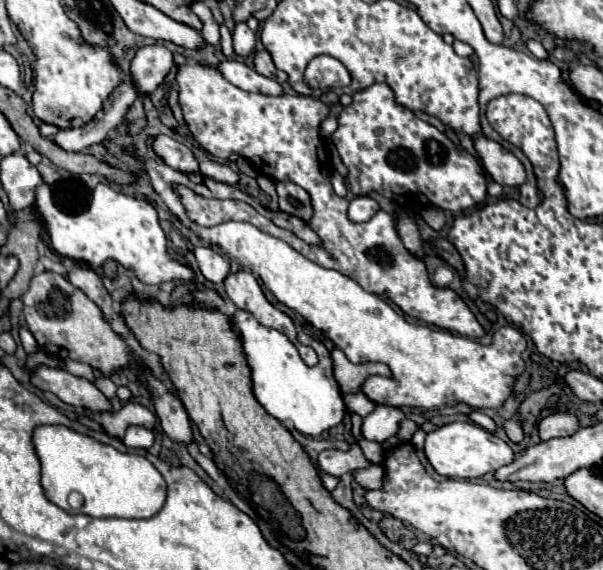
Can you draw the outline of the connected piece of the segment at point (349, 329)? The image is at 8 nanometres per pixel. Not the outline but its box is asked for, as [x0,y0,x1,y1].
[145,160,527,408]

